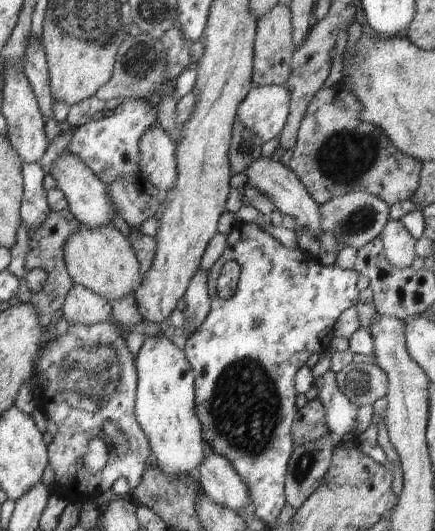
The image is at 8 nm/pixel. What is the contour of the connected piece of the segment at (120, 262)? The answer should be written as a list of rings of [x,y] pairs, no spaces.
[[[113,223],[102,227],[83,224],[70,234],[63,245],[67,274],[78,285],[89,288],[109,302],[135,292],[135,282],[141,280],[140,263],[127,238]]]

